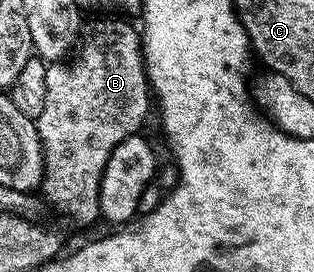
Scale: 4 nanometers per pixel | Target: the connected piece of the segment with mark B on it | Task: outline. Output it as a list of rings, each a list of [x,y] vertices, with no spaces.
[[[109,17],[113,18],[93,20],[82,27],[79,44],[81,55],[72,66],[63,60],[46,65],[45,106],[37,119],[39,139],[43,145],[42,197],[51,201],[53,209],[68,214],[73,221],[83,226],[100,221],[99,189],[110,154],[126,137],[143,130],[147,109],[153,106],[143,62],[142,35],[136,25],[134,28],[127,22],[128,19]]]

